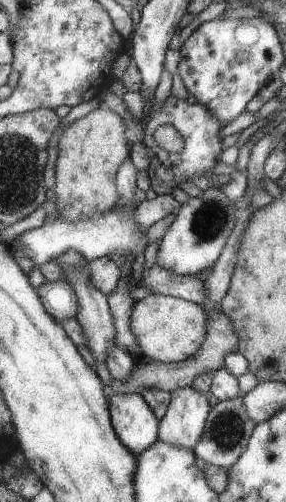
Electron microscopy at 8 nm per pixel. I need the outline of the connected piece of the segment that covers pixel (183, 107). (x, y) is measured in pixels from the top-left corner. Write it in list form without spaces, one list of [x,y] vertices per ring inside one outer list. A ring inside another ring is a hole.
[[[169,95],[156,109],[150,113],[148,117],[147,125],[145,126],[145,145],[158,153],[158,161],[162,163],[162,166],[169,169],[175,177],[180,179],[192,179],[192,177],[198,177],[198,175],[205,176],[210,172],[210,169],[219,162],[218,157],[222,155],[224,151],[224,145],[222,145],[222,137],[220,137],[220,131],[222,131],[222,123],[220,119],[216,117],[216,113],[212,113],[206,105],[202,105],[191,98],[178,99],[176,95]],[[170,124],[181,134],[184,141],[184,146],[180,153],[172,153],[163,149],[154,141],[154,131],[158,127]]]

